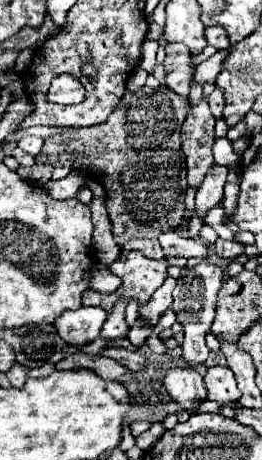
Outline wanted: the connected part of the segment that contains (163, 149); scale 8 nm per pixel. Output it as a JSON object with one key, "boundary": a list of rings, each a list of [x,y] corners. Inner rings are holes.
{"boundary":[[[138,89],[126,91],[124,101],[110,113],[106,123],[60,131],[50,139],[44,139],[42,151],[36,155],[36,163],[50,163],[54,167],[68,167],[92,181],[98,181],[106,191],[106,207],[112,221],[112,235],[118,245],[124,245],[132,237],[158,237],[176,229],[184,219],[184,195],[186,195],[186,157],[180,147],[180,129],[188,113],[188,99],[172,89]]]}

